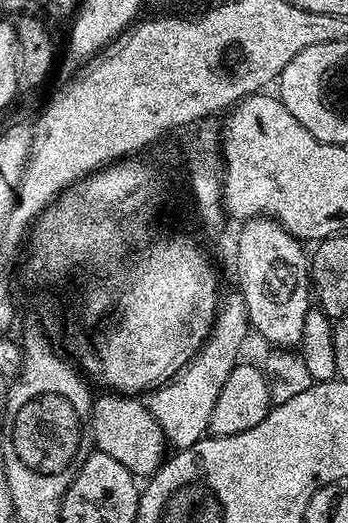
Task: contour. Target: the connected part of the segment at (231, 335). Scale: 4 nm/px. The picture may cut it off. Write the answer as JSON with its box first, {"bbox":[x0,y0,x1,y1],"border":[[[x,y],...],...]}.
{"bbox":[146,291,250,450],"border":[[[232,291],[228,298],[221,300],[216,307],[216,318],[212,329],[198,350],[196,357],[190,359],[177,371],[176,376],[151,390],[146,404],[158,427],[162,427],[165,442],[173,450],[189,449],[210,433],[210,415],[214,415],[214,403],[218,403],[218,391],[222,383],[230,379],[230,371],[238,364],[236,357],[244,340],[250,334],[246,303],[238,291]]]}

